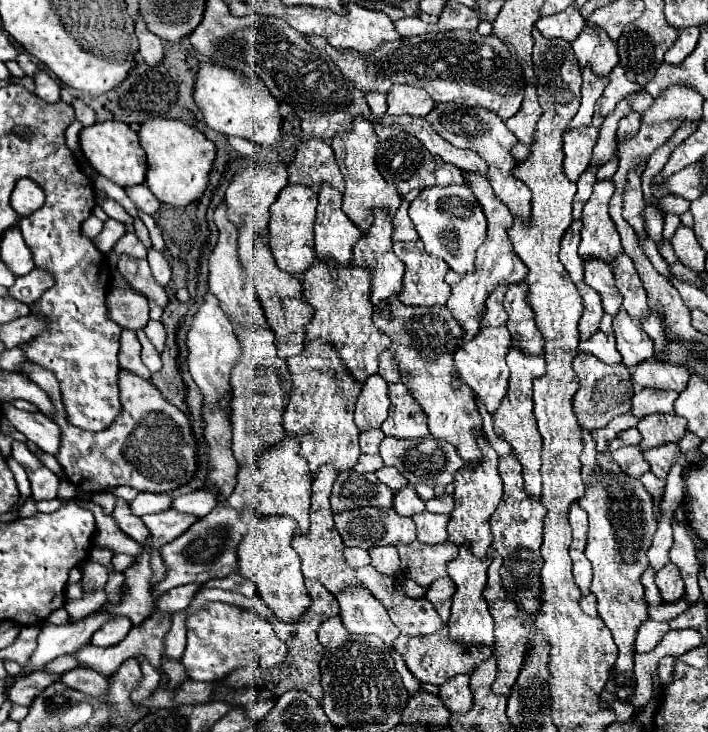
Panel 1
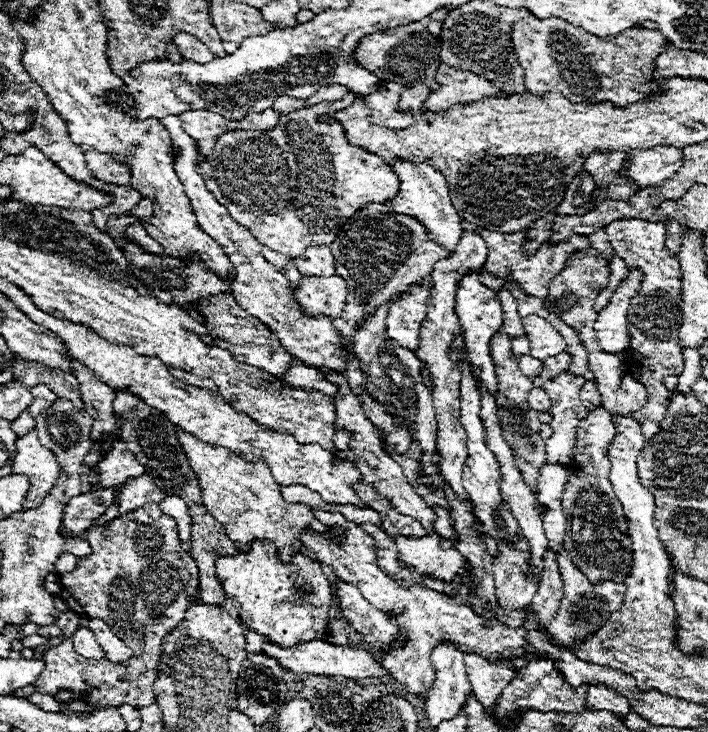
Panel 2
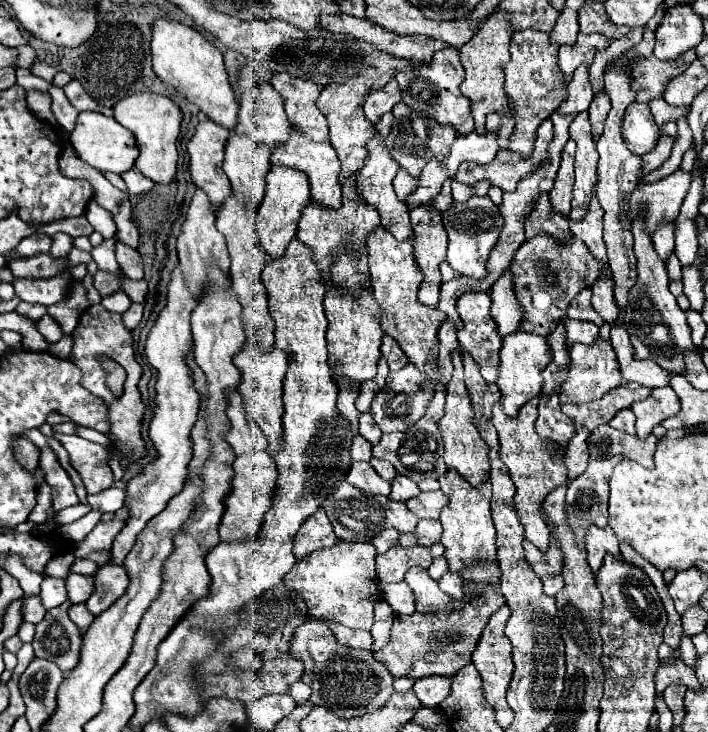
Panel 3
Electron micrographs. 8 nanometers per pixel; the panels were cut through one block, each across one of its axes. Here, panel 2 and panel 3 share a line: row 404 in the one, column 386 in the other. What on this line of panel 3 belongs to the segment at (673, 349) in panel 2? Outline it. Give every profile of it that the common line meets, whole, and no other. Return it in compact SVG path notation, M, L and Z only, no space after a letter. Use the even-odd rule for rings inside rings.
M488 590L486 594L478 596L476 600L468 602L460 610L452 610L450 614L412 614L412 616L396 616L390 642L380 650L372 652L378 662L382 662L392 676L400 678L426 678L432 674L438 676L454 676L462 666L470 664L470 656L478 644L478 638L488 622L488 618L502 606L506 600L500 592Z

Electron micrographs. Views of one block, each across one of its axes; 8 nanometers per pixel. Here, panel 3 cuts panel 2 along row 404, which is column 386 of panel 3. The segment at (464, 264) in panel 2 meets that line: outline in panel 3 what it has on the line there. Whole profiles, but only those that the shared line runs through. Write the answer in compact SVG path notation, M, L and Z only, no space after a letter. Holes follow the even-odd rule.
M436 392L434 400L428 408L428 412L424 414L424 418L420 418L414 426L410 426L406 432L392 432L392 434L384 434L380 438L380 442L372 448L372 454L376 458L388 460L398 474L412 478L414 482L420 482L424 478L440 478L448 472L444 458L442 458L442 440L440 440L440 432L438 432L438 420L444 416L444 392Z

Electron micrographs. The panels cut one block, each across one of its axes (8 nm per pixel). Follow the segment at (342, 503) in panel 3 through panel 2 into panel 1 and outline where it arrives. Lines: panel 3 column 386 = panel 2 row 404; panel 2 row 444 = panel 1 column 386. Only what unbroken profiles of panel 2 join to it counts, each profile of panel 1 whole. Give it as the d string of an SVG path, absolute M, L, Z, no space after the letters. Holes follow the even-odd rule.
M358 508L334 514L336 528L344 540L344 546L370 550L380 544L410 544L416 540L416 528L412 518L400 516L394 508Z

